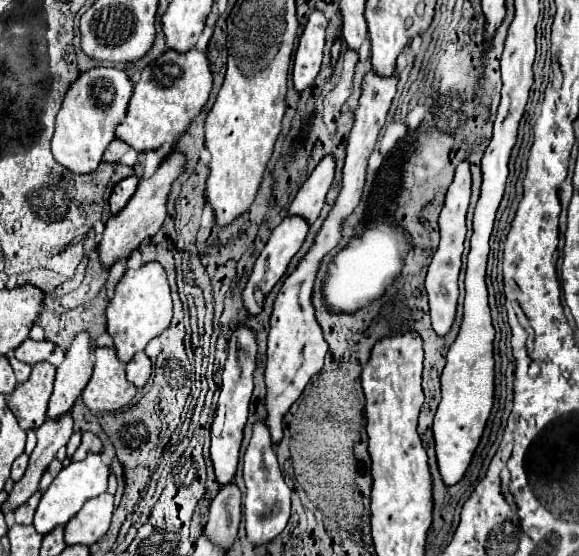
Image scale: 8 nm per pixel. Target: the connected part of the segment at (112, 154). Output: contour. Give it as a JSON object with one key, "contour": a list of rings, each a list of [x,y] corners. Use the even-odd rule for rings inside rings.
{"contour":[[[115,139],[109,147],[107,147],[107,151],[105,151],[105,155],[103,155],[103,161],[109,161],[109,163],[117,163],[127,151],[129,151],[131,147],[127,145],[127,143],[123,143],[121,139]]]}

